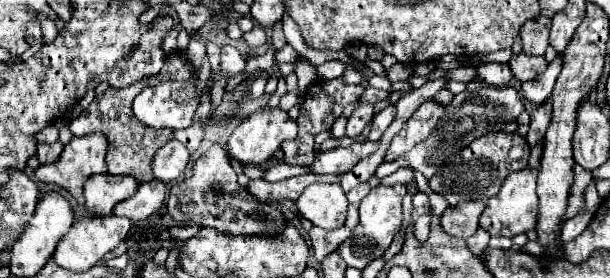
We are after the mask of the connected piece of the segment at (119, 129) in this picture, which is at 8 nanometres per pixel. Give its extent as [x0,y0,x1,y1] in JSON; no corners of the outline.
[68,88,173,182]

